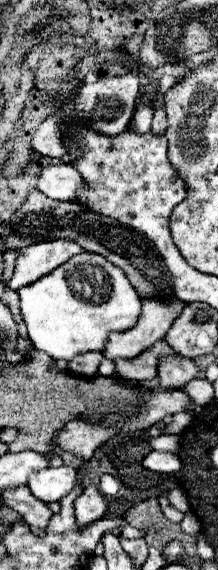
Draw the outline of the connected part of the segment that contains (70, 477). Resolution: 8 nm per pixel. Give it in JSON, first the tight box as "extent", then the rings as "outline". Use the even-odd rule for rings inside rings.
{"extent":[28,466,78,504],"outline":[[[60,466],[60,468],[44,468],[40,472],[30,474],[28,488],[38,500],[50,504],[70,494],[76,488],[76,482],[78,482],[76,470]]]}

